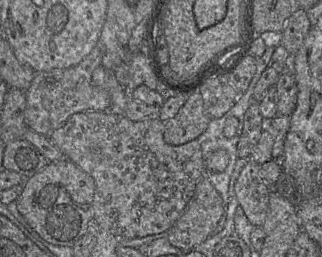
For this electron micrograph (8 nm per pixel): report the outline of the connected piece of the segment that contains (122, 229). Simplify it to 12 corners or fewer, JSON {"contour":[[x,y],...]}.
{"contour":[[75,113],[49,139],[95,182],[93,225],[170,230],[206,174],[164,121]]}

